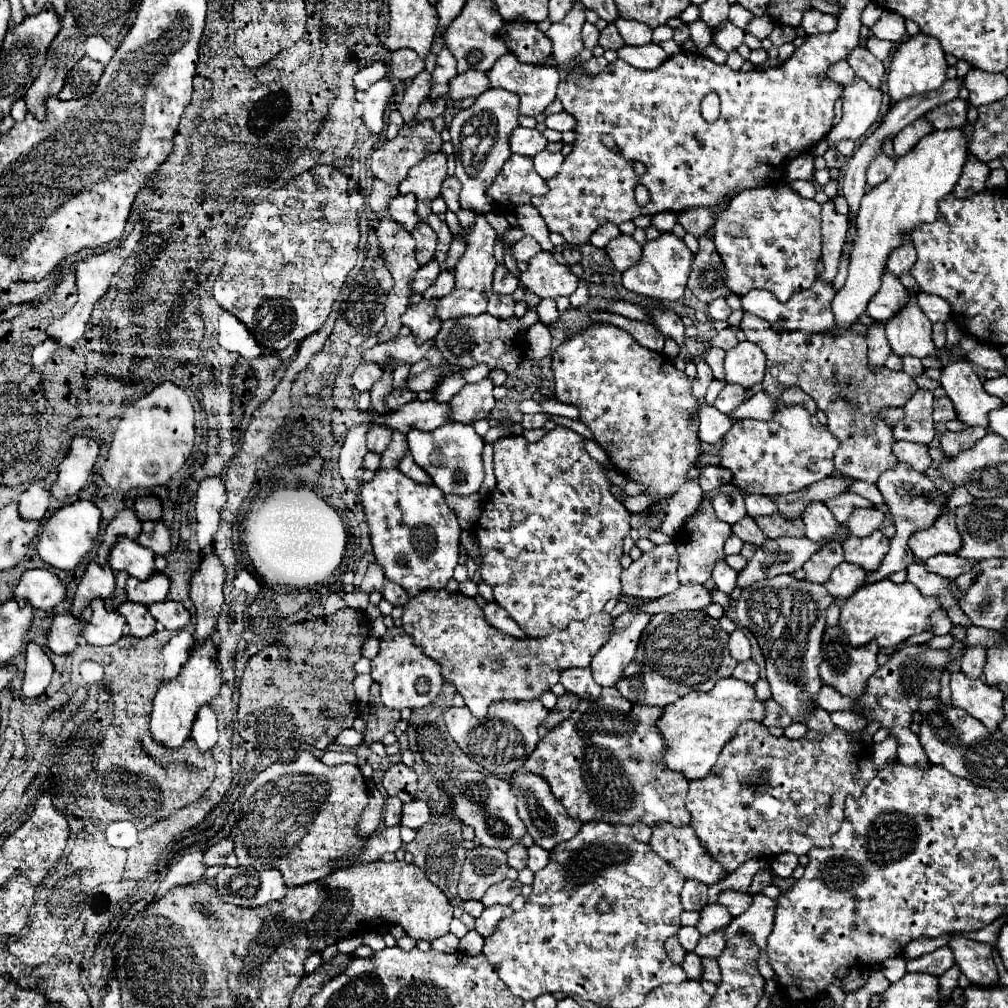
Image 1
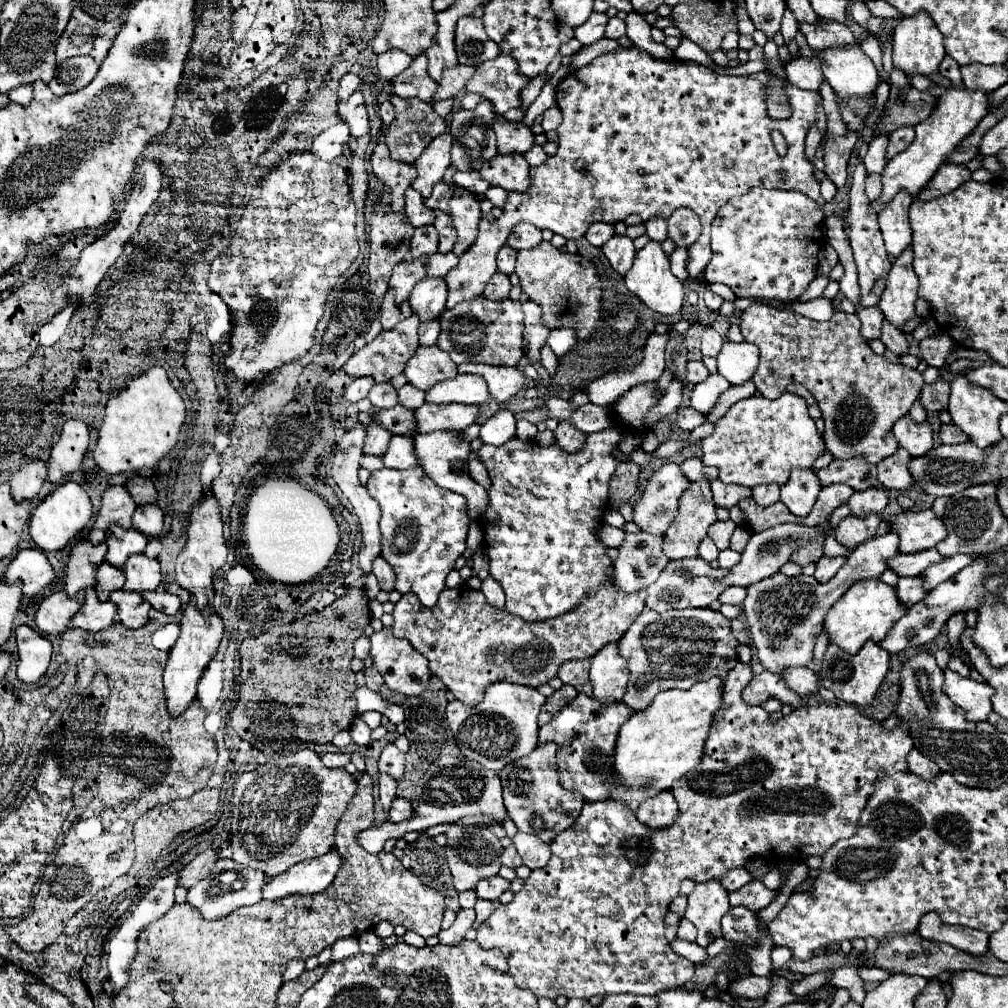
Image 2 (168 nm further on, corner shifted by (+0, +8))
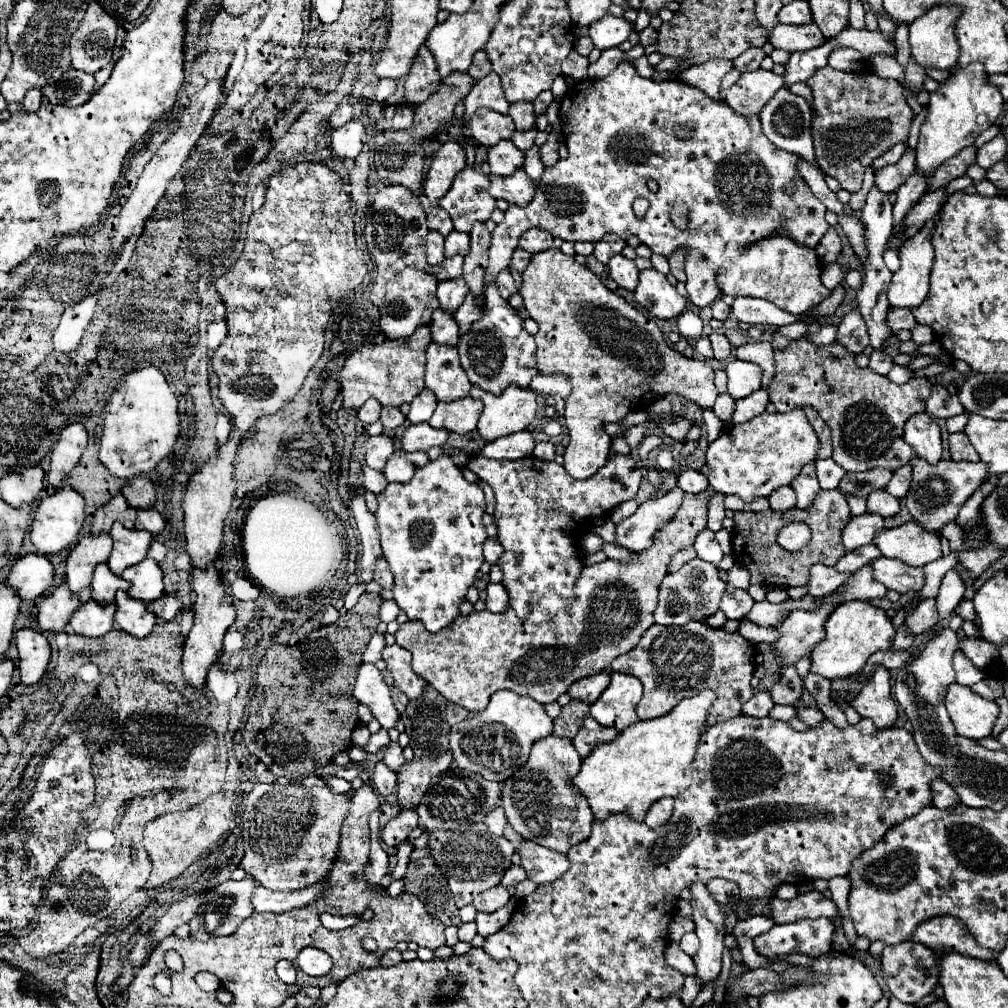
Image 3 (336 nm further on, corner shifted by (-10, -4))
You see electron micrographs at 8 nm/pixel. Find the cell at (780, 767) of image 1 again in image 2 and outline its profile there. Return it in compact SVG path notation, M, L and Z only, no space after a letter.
M738 662L730 674L726 676L724 682L724 700L722 700L722 708L720 712L716 712L714 722L712 722L712 730L708 732L708 740L704 744L704 756L700 762L700 768L694 768L692 772L684 774L680 780L676 780L676 784L672 784L672 794L678 802L678 818L676 824L672 824L672 828L660 828L660 830L652 830L652 828L642 828L642 824L638 822L638 818L634 816L632 810L628 810L628 806L622 800L598 800L598 802L586 802L578 820L564 832L560 832L556 836L556 840L550 844L552 848L552 858L546 864L546 868L540 870L532 870L530 878L524 882L522 890L518 894L514 894L514 900L510 904L500 904L500 908L496 908L492 912L492 916L480 924L478 928L478 944L482 948L498 948L504 958L510 964L510 974L516 982L518 988L528 988L536 998L550 998L556 1000L558 996L566 996L566 998L592 998L596 994L608 996L608 994L620 994L620 992L630 992L630 994L658 994L666 988L678 988L684 986L692 976L694 976L694 964L678 954L672 952L666 936L664 936L664 916L670 910L670 902L676 898L676 894L680 892L680 882L690 878L696 882L708 882L708 880L718 880L722 874L726 874L730 868L742 868L750 858L754 856L782 856L784 860L790 862L800 862L806 860L810 856L824 856L828 852L828 848L832 848L840 838L850 838L856 834L858 828L858 820L860 820L860 812L864 810L864 804L868 802L868 796L874 792L874 782L882 776L882 774L896 774L896 772L906 772L908 770L908 762L906 756L908 752L914 748L914 742L910 738L910 734L906 730L902 730L902 718L898 718L898 724L894 730L884 728L884 722L878 722L874 718L868 718L864 714L858 712L856 706L852 704L818 704L818 706L810 706L810 708L796 708L792 714L784 716L778 722L770 720L770 714L764 712L762 706L752 706L752 704L744 704L740 692L744 690L744 686L752 680L752 670L750 666Z

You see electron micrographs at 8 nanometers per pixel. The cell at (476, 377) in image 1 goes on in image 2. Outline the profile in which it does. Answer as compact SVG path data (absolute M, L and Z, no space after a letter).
M418 346L404 374L412 386L420 390L430 390L436 382L456 376L458 370L452 358L438 346Z

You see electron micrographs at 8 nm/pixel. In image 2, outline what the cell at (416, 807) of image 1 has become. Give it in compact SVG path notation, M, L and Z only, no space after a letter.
M396 798L388 810L388 820L390 822L402 822L408 816L412 816L412 804L406 798Z

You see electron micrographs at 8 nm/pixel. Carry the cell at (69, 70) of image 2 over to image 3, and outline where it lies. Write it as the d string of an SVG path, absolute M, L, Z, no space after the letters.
M68 70L58 82L46 86L42 94L52 104L62 106L82 106L86 104L96 92L96 80L94 74L80 72L80 70Z

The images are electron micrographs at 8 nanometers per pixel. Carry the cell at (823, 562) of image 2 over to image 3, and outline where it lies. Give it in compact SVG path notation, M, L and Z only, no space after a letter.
M814 564L814 568L810 570L810 596L816 598L824 598L828 594L832 594L834 590L838 590L846 580L850 578L850 574L846 572L838 572L832 566L824 566L824 564Z

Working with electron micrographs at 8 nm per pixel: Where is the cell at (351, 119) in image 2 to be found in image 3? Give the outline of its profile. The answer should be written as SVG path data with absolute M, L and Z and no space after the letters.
M354 118L338 130L332 130L332 144L336 158L356 158L364 146L364 124Z

